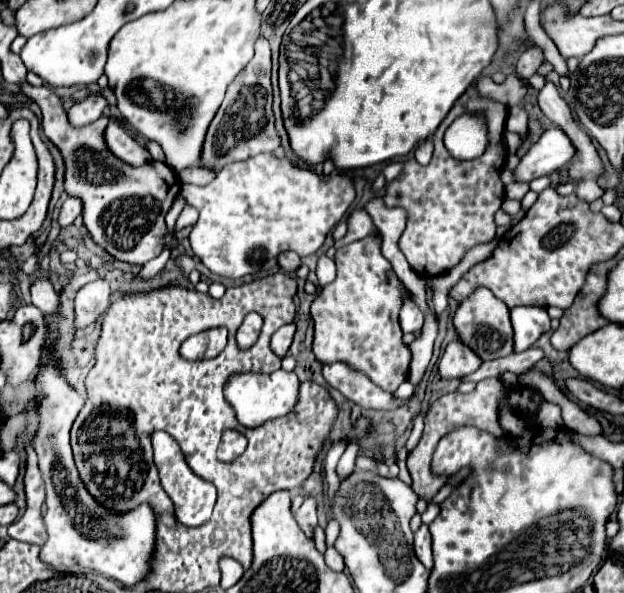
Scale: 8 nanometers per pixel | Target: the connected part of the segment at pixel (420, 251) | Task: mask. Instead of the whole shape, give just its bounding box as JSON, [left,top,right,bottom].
[383,86,507,278]

